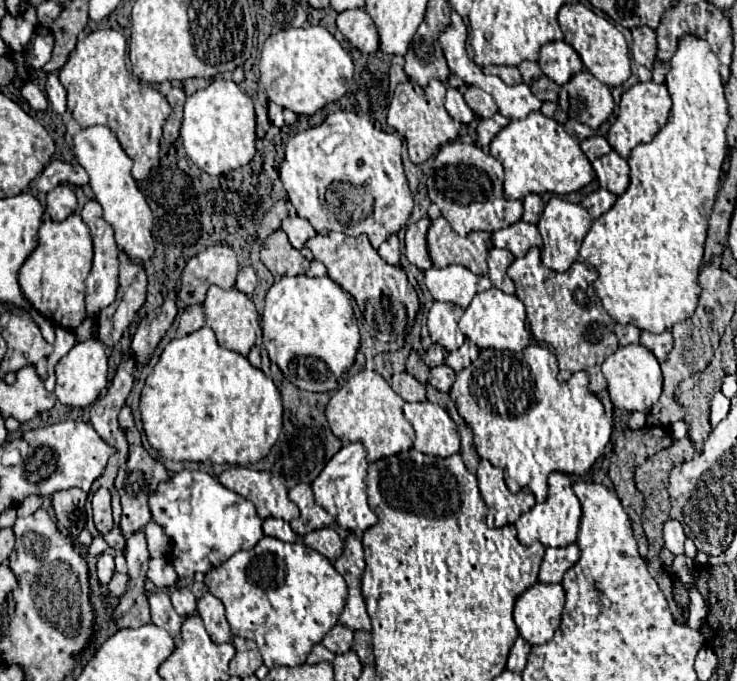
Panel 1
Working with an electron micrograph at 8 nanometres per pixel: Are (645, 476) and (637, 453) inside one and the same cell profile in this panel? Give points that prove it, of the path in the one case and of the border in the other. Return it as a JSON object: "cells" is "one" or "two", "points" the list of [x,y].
{"cells":"two","points":[[644,496],[636,487],[634,481],[635,472],[640,465],[646,462],[648,457],[658,452]]}

